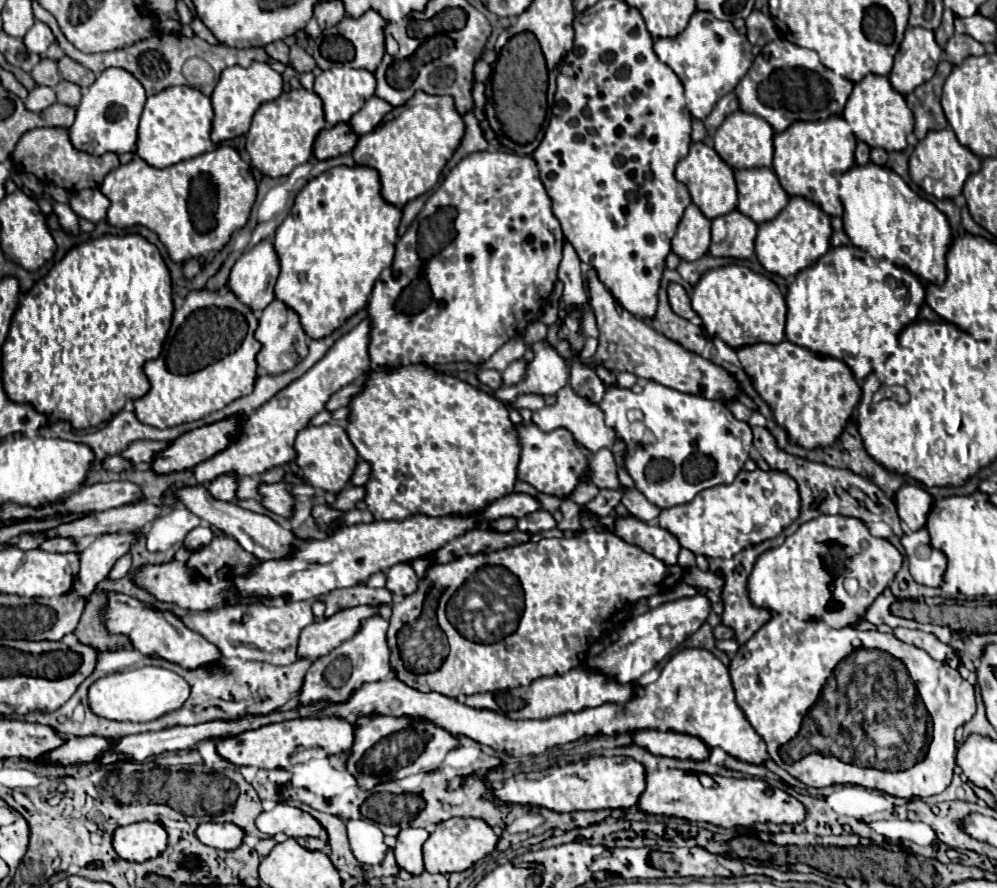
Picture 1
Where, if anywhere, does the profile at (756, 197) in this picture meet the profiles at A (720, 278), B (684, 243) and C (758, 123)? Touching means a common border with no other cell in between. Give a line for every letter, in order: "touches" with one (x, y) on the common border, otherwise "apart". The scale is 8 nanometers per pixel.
A: apart
B: apart
C: touches (753, 168)

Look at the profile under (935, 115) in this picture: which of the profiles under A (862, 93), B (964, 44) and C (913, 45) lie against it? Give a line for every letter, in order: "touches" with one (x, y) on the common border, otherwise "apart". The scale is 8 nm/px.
A: touches (911, 112)
B: touches (947, 61)
C: touches (926, 80)

